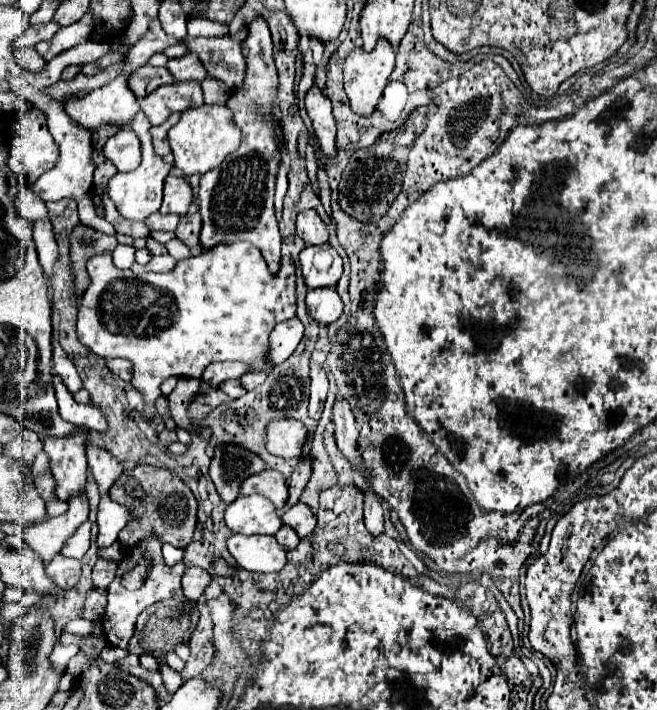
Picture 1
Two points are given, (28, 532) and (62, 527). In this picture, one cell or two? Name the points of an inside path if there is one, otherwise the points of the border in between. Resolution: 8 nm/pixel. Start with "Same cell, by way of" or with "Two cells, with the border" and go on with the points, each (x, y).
Same cell, by way of (45, 532)

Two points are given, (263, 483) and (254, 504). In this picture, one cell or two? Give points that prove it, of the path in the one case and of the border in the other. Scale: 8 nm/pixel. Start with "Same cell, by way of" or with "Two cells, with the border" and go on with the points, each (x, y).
Two cells, with the border (240, 494), (263, 495), (263, 497), (267, 497), (267, 499), (271, 501), (271, 503), (275, 505), (275, 507), (279, 511), (281, 511)

